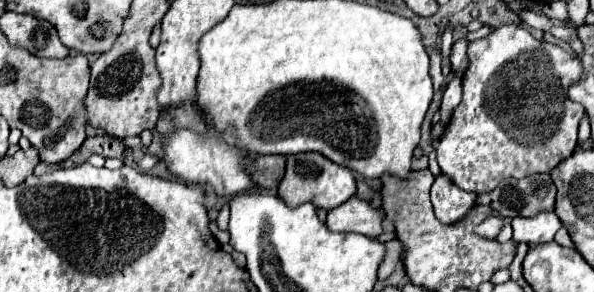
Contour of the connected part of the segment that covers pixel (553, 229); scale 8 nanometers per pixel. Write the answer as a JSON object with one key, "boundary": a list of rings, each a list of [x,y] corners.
{"boundary":[[[546,210],[538,212],[532,218],[522,218],[522,216],[512,218],[514,240],[526,242],[526,244],[550,242],[560,226],[562,226],[562,222],[556,216],[556,212],[546,212]]]}

